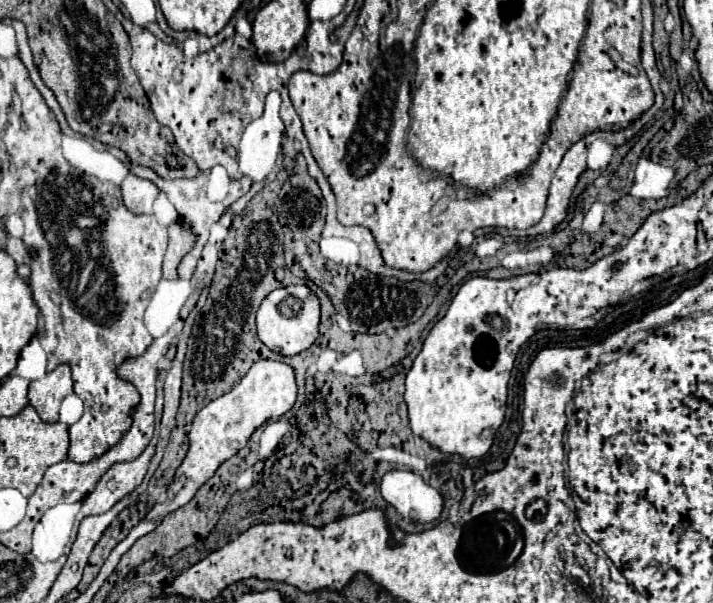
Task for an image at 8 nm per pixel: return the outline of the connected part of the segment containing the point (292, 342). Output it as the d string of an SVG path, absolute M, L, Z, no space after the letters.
M290 285L272 291L260 305L256 325L260 341L278 355L298 355L318 339L320 301L306 285Z

